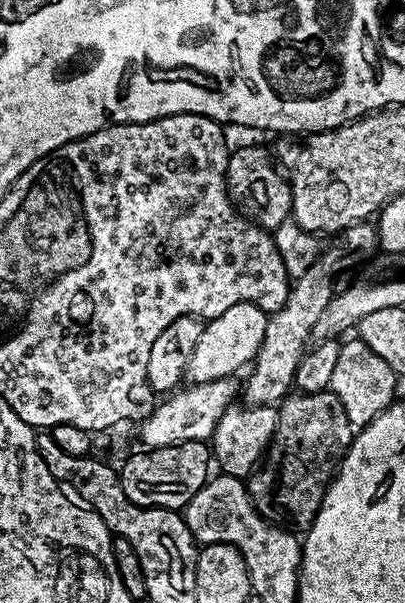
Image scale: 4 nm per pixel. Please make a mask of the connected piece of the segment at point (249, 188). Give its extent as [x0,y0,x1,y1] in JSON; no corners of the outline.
[226,146,292,232]

